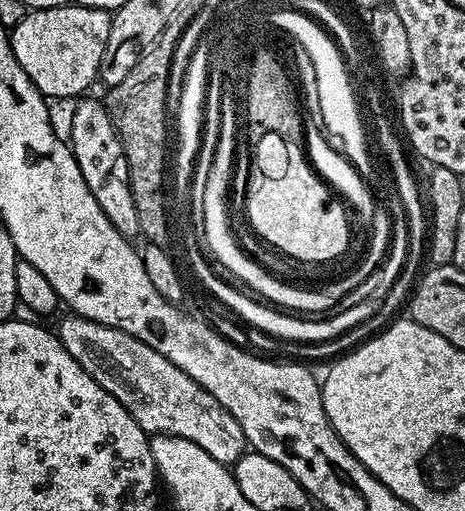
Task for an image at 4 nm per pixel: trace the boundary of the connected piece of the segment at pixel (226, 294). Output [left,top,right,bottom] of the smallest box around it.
[197,260,380,344]

